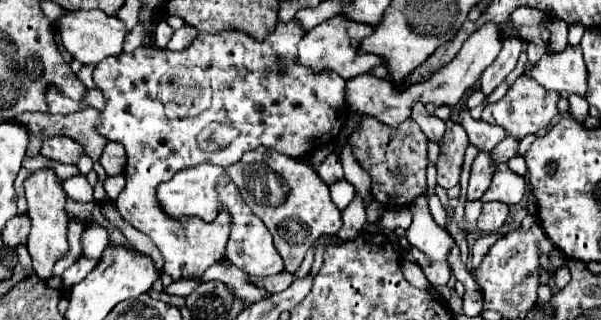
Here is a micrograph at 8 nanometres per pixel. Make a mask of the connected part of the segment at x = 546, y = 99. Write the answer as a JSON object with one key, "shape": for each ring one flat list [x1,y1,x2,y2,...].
{"shape":[[521,75,509,89,509,93,493,103,493,105,485,105,483,109,483,121,489,121,491,125,499,125,505,129,505,133,517,141,521,141,525,135,533,135,539,129,545,129,551,125,551,121,559,115,557,111,557,99,559,95,555,91,547,91,543,89,539,83,533,83,531,77]]}

